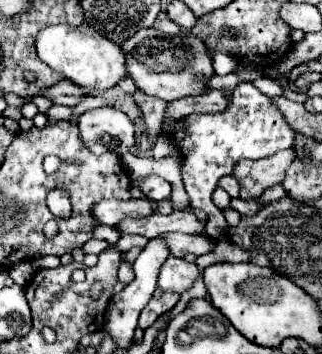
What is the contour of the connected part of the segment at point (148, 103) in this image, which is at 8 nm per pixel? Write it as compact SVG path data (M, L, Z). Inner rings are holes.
M135 91L133 97L135 97L135 103L143 111L143 119L145 119L145 125L147 125L147 135L153 139L153 143L157 143L161 127L165 123L165 113L167 113L169 103L157 99L157 97L149 97L141 91Z

